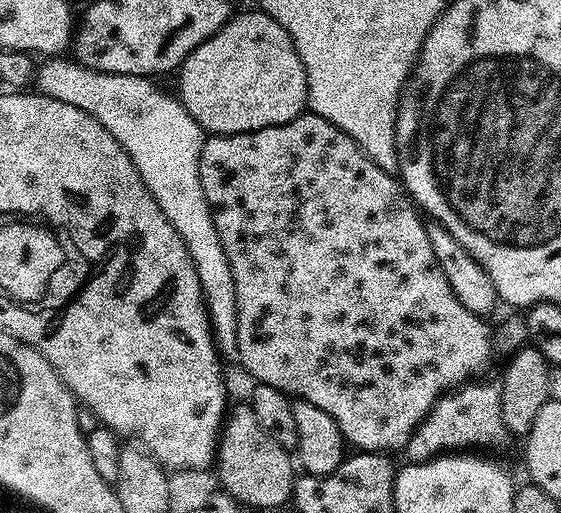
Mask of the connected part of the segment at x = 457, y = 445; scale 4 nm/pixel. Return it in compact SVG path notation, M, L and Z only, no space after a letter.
M480 378L475 382L460 385L459 388L438 398L438 402L426 414L426 418L416 428L406 449L407 459L412 462L431 460L437 454L456 454L461 450L488 450L484 448L500 448L510 440L508 427L502 422L502 394L500 385L494 379Z

